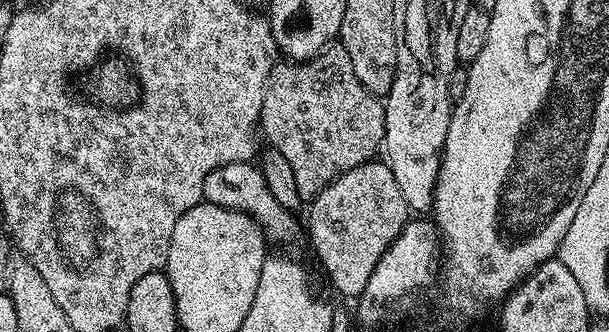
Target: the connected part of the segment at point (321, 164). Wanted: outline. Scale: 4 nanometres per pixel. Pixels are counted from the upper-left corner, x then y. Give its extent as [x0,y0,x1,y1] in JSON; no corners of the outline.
[260,42,386,198]

